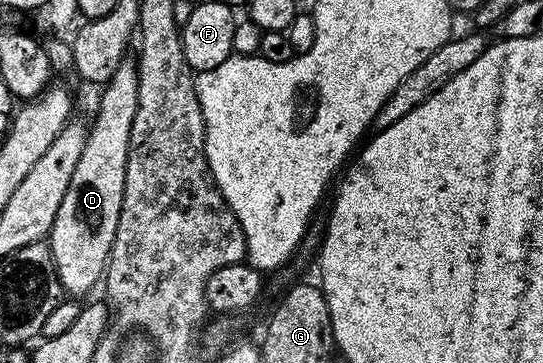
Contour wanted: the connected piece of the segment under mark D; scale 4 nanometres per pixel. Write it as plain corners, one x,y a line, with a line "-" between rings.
127,56
113,72
112,78
102,87
103,95
99,98
99,111
95,114
95,123
90,123
87,131
87,143
81,152
81,160
77,160
77,168
73,168
73,180
69,180
65,200
61,200
61,208
57,208
57,216
53,220
53,228
49,235
51,255
55,261
57,276
61,280
63,289
71,296
87,294
98,282
100,285
111,256
113,240
117,232
117,220
123,211
129,132
133,128
133,116
137,114
138,71
136,59

